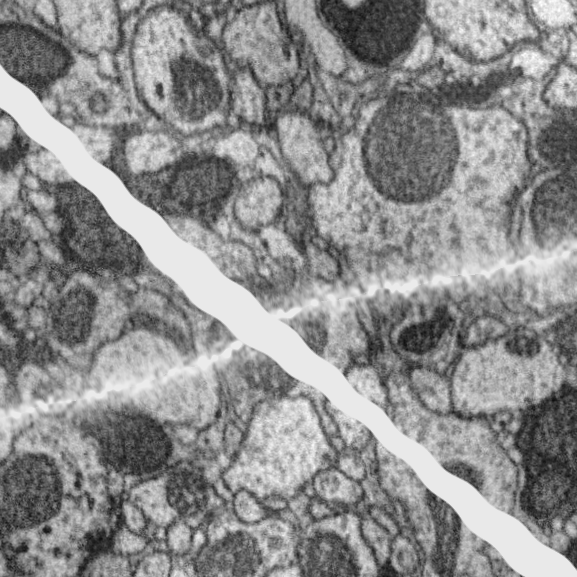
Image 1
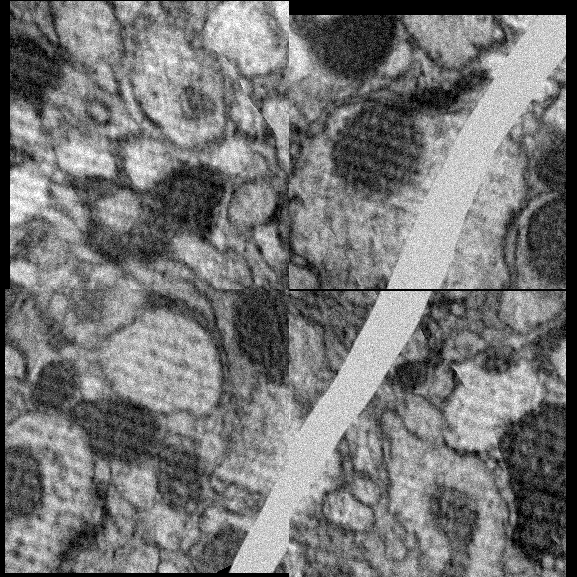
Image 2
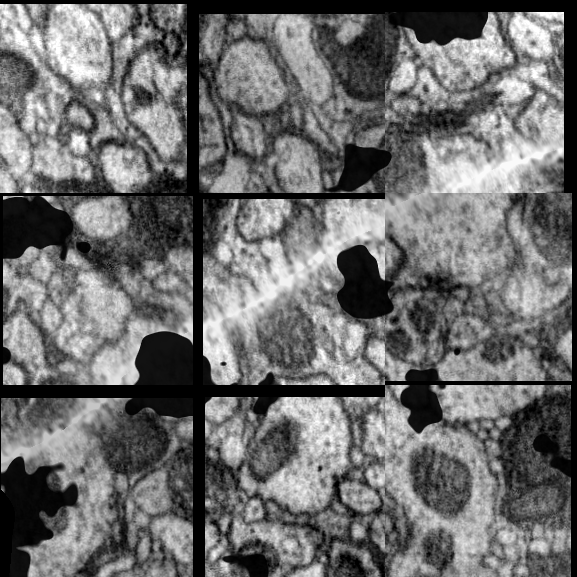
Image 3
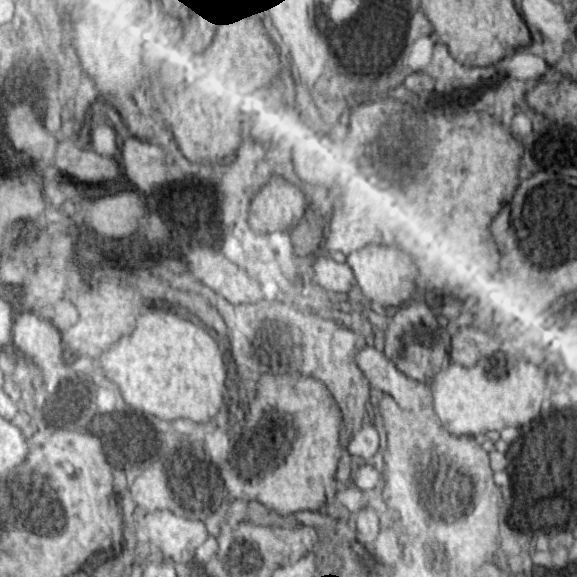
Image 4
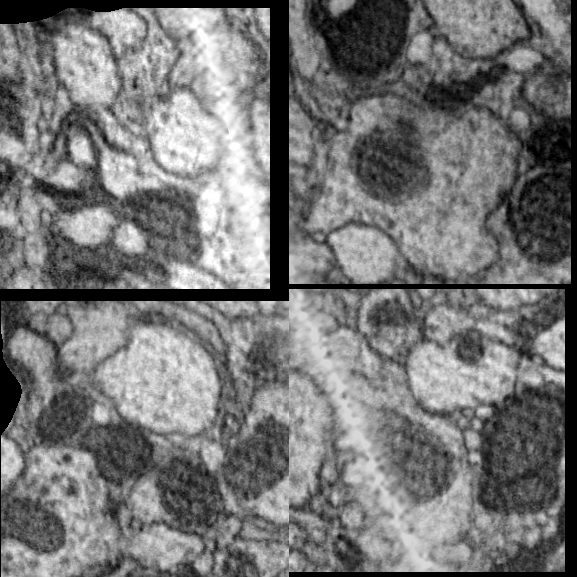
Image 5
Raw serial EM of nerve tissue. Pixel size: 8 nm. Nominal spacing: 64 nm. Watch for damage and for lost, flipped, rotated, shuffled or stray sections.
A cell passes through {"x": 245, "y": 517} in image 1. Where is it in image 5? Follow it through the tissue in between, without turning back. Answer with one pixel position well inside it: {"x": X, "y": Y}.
{"x": 230, "y": 529}

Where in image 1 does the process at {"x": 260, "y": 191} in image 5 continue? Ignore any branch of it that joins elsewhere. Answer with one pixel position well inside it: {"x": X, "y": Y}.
{"x": 260, "y": 201}

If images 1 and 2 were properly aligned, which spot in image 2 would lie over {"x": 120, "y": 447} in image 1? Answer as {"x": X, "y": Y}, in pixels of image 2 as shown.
{"x": 110, "y": 437}

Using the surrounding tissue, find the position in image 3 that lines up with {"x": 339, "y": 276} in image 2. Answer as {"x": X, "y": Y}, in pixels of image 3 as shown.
{"x": 384, "y": 263}

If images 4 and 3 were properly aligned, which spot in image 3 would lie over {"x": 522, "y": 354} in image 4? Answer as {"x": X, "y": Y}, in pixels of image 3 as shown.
{"x": 517, "y": 339}

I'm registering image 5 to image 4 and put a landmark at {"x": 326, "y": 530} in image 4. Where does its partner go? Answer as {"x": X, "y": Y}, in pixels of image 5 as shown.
{"x": 309, "y": 527}

